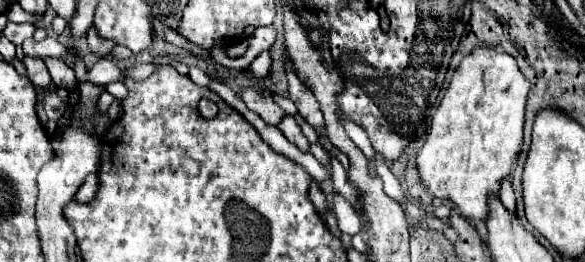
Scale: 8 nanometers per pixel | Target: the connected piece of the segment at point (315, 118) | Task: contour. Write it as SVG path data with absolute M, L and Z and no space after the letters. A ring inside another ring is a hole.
M286 62L286 72L288 72L288 82L290 82L290 100L296 104L298 114L316 130L316 132L324 132L324 118L322 118L322 110L318 100L314 98L314 94L298 80L298 76L294 74L290 62Z

